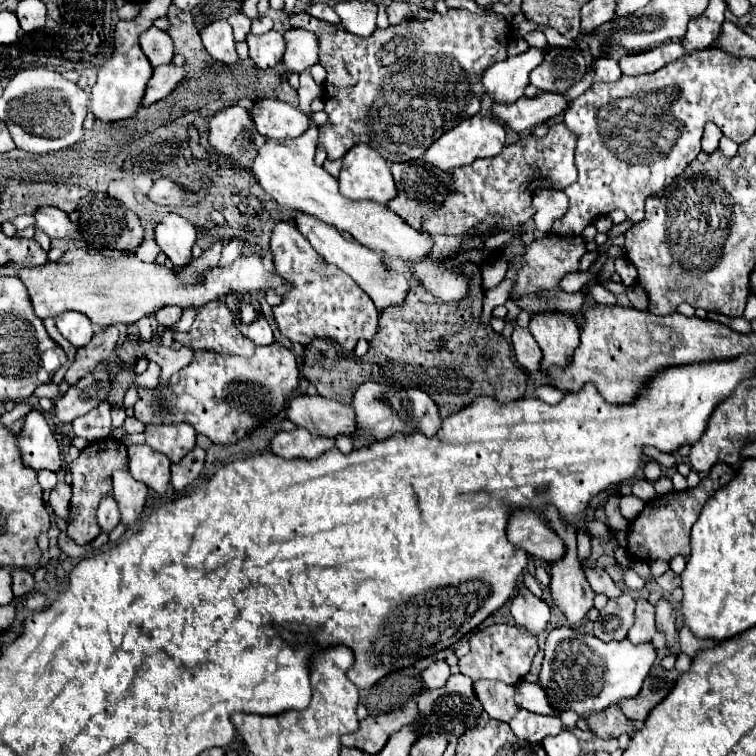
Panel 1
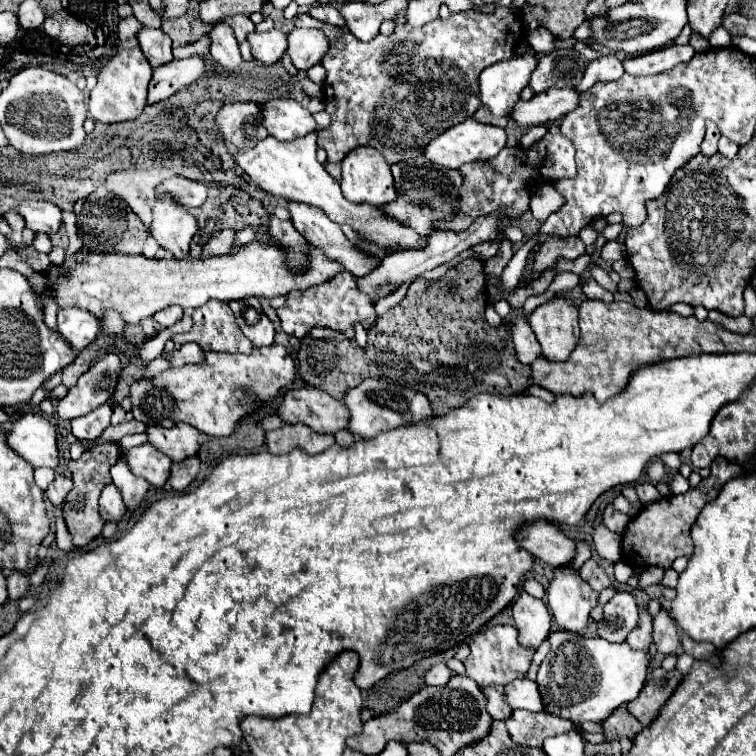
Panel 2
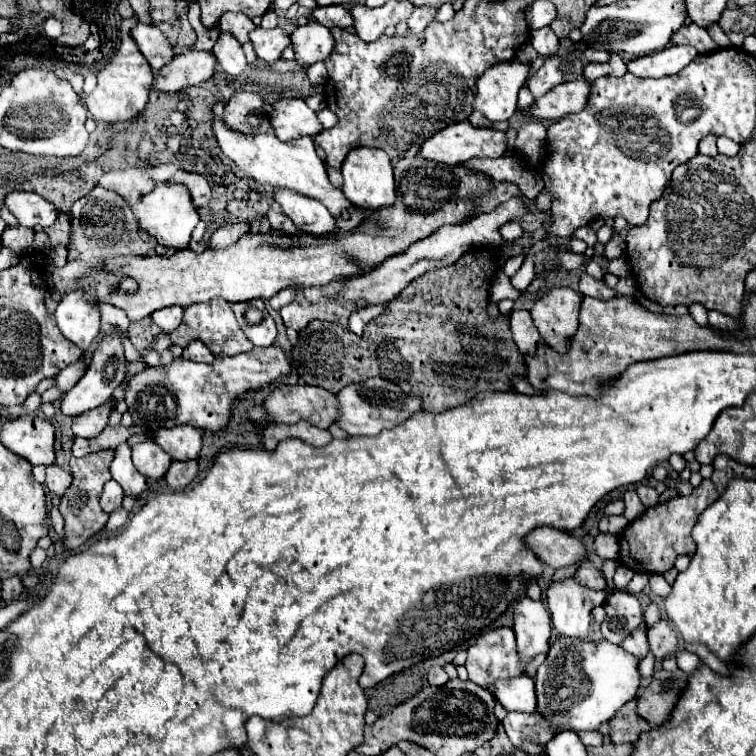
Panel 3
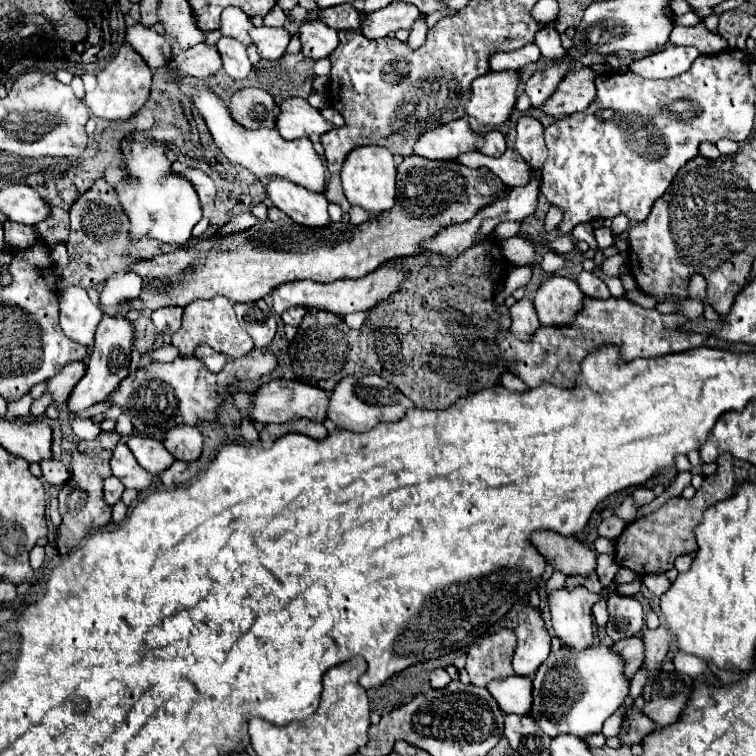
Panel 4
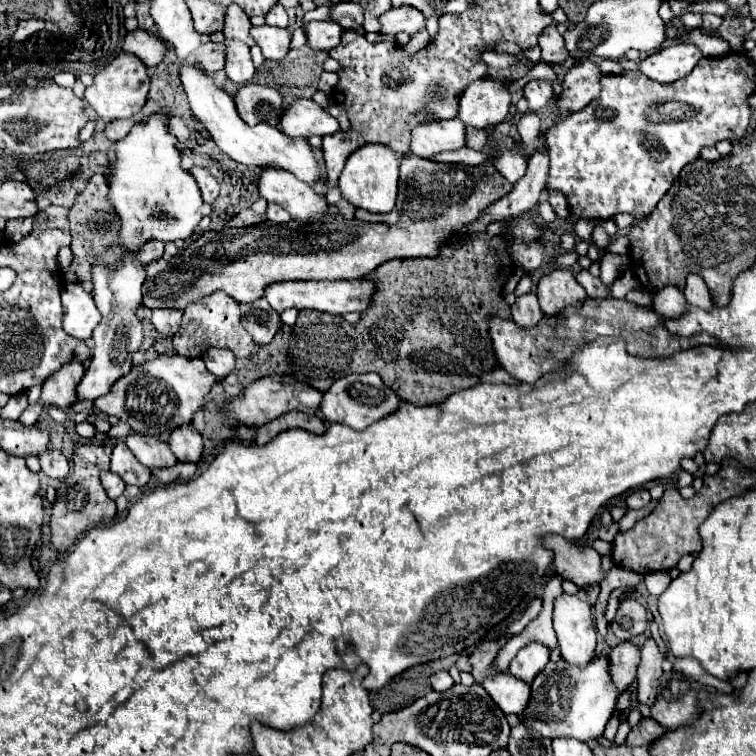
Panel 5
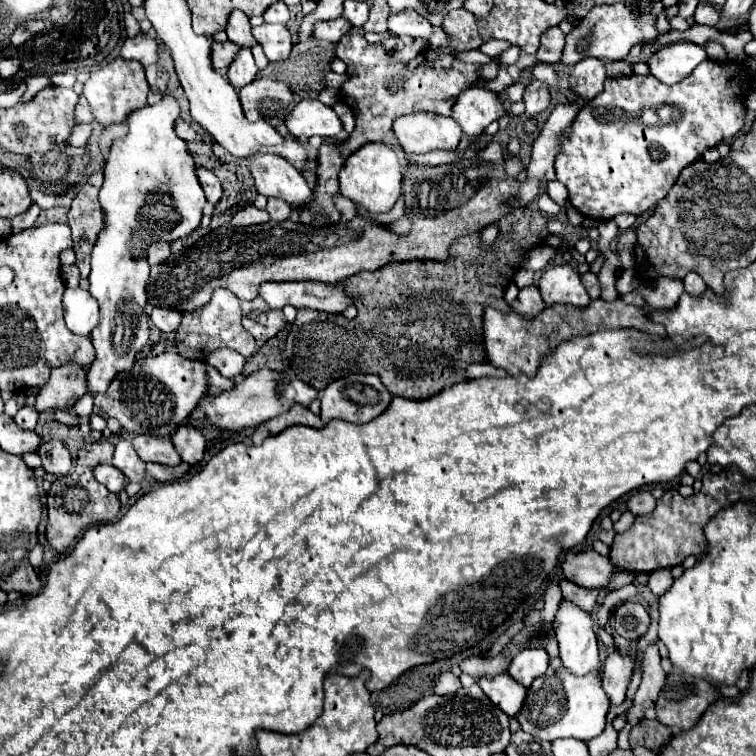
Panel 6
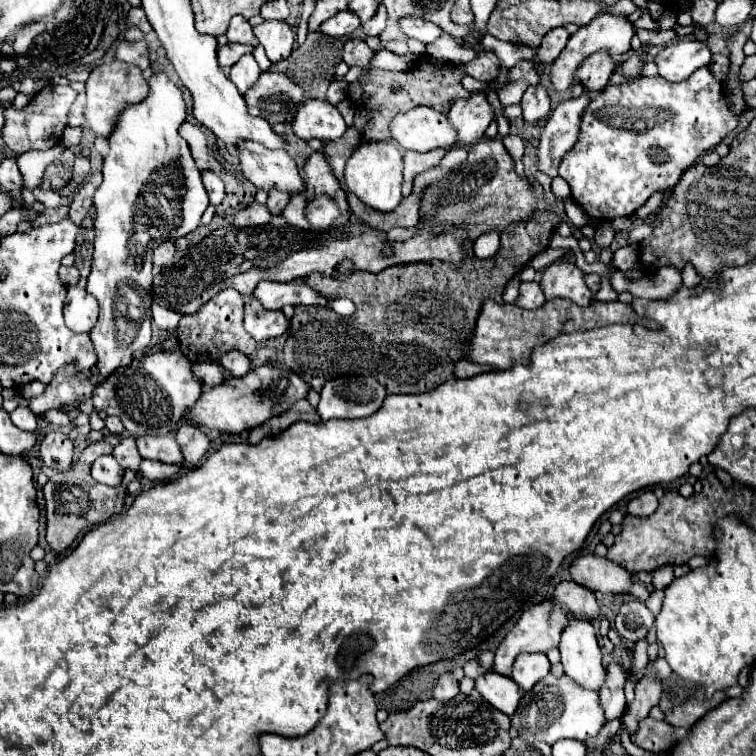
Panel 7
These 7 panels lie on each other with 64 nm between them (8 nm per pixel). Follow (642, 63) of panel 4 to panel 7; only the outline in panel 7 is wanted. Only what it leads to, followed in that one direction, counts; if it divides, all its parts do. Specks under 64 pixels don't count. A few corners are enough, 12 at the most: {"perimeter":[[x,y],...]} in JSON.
{"perimeter":[[680,40],[664,46],[654,64],[668,82],[682,82],[708,66],[704,42]]}

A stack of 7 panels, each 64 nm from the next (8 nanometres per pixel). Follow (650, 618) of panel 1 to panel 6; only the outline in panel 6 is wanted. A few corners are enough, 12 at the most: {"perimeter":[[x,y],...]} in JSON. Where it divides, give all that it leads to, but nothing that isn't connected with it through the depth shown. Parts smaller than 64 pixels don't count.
{"perimeter":[[614,650],[602,668],[612,706],[624,702],[636,660]]}

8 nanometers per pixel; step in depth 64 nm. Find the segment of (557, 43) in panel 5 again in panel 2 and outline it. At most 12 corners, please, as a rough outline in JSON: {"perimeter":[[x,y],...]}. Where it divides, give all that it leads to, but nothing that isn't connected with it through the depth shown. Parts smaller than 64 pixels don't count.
{"perimeter":[[546,28],[530,30],[528,42],[538,54],[554,48],[554,38]]}

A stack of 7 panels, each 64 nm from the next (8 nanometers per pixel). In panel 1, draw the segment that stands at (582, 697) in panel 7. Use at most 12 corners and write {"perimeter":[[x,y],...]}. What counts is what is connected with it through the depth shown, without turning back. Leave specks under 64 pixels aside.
{"perimeter":[[546,638],[540,684],[582,716],[634,698],[652,642]]}

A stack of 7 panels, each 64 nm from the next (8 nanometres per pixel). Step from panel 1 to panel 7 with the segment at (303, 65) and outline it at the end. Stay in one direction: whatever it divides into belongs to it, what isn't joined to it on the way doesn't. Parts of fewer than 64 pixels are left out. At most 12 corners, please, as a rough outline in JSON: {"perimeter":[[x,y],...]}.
{"perimeter":[[344,10],[318,30],[330,38],[350,36],[360,20]]}

